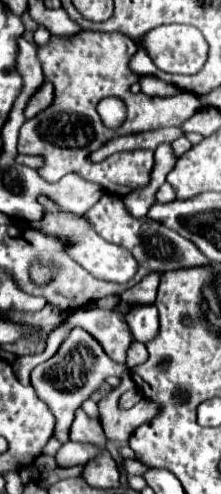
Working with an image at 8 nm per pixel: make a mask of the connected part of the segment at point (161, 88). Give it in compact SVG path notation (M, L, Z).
M140 76L138 84L142 86L142 92L148 96L172 96L176 94L176 86L170 86L156 76Z

